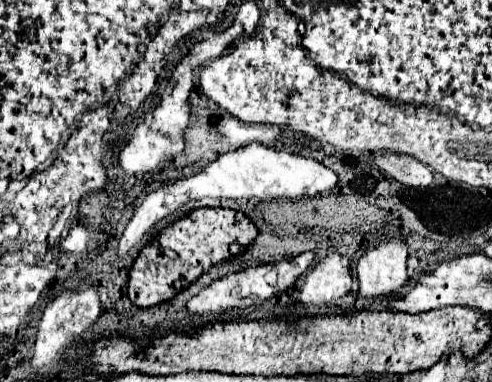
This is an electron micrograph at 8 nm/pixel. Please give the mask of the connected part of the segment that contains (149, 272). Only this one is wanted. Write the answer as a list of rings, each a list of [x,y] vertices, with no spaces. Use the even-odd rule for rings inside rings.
[[[200,207],[190,211],[186,217],[178,219],[176,223],[162,229],[152,243],[148,243],[132,267],[128,269],[128,297],[136,307],[154,307],[160,305],[178,293],[174,287],[180,281],[182,287],[194,283],[202,273],[206,273],[212,265],[230,259],[230,245],[246,247],[258,235],[256,225],[240,211],[234,209],[212,209]],[[164,249],[172,249],[178,259],[170,259],[164,255]]]

